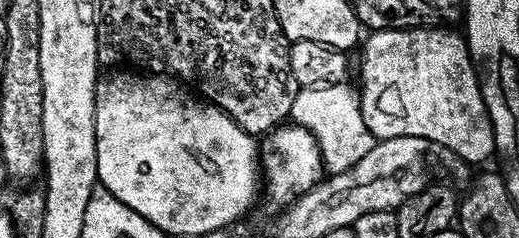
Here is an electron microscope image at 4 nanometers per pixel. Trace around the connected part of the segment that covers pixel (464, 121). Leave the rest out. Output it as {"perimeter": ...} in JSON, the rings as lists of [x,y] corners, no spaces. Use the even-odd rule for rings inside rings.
{"perimeter":[[[425,27],[423,29],[377,29],[367,34],[364,45],[364,58],[360,61],[360,106],[362,107],[362,119],[366,119],[366,127],[370,127],[373,138],[383,139],[385,137],[421,137],[430,139],[442,147],[457,153],[462,160],[469,163],[484,161],[488,156],[496,153],[496,136],[492,130],[492,120],[488,114],[488,108],[484,102],[484,96],[480,90],[480,79],[478,70],[472,63],[472,55],[468,51],[468,42],[463,36],[460,37],[448,27]]]}

